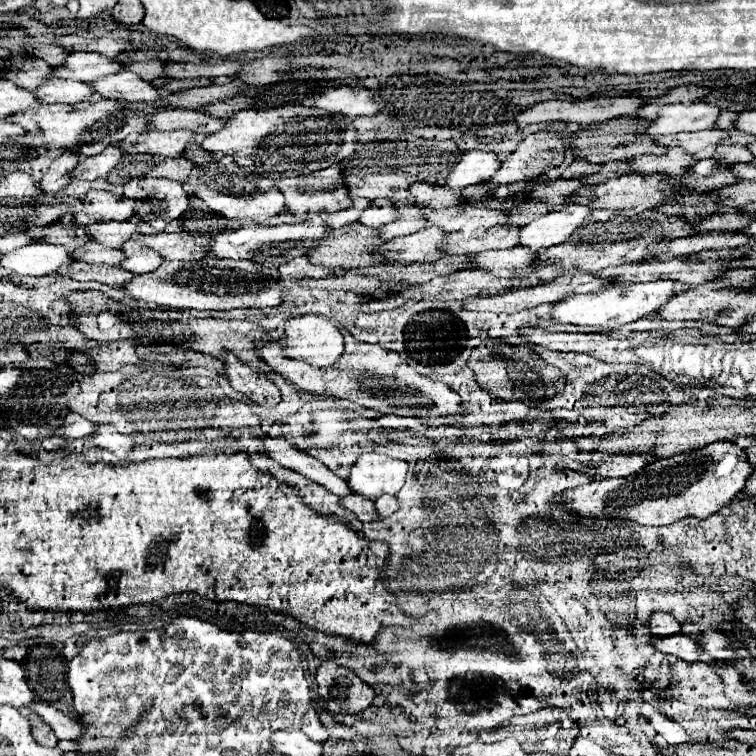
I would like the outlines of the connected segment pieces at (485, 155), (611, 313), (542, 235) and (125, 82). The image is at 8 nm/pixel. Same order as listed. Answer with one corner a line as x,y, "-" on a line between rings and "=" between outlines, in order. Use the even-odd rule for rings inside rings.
466,151
446,179
446,187
462,189
468,185
484,183
496,175
500,163
500,157
492,151
=
652,281
652,283
624,283
624,285
612,285
598,293
586,293
586,295
572,295
560,303
556,303
552,317
558,323
574,323
574,325
598,325
602,329
618,329
624,323
638,321
642,317
652,315
662,305
666,305
674,295
676,281
=
568,203
564,207
556,207
548,215
534,219
524,225
520,231
520,245
530,247
532,251
558,245
568,239
584,221
592,215
592,209
578,203
=
120,71
120,75
110,75
108,79
96,79
92,87
100,97
116,101
158,101
164,95
162,89
132,71

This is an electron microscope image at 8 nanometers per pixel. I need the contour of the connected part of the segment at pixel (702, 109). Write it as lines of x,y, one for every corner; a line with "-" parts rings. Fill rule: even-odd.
706,101
664,105
660,109
658,119
652,121
646,133
652,137
660,137
660,135
674,135
682,131
704,131
704,129
712,129
718,117
720,117
720,107

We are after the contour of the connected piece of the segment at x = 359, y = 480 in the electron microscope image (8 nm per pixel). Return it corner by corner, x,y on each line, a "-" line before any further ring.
374,451
358,455
358,461
352,465
348,485
368,497
378,499
380,495
396,495
408,471
408,463
400,459
390,459
386,455
378,455

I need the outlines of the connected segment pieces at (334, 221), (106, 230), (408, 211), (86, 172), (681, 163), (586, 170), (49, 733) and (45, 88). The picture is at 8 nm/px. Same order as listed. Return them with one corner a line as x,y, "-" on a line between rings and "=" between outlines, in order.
350,208
329,214
325,220
325,224
332,229
342,228
350,225
=
106,221
106,223
96,223
86,229
96,241
120,249
122,243
130,241
134,233
138,231
138,223
132,221
=
404,205
400,209
400,219
380,227
378,233
380,233
382,239
390,241
394,237
404,237
404,235
416,233
416,231
428,227
428,225
430,223
424,219
424,207
420,207
420,205
=
112,145
112,147
106,147
100,155
92,155
80,161
72,173
78,179
92,181
98,177
106,177
122,159
124,159
124,151
118,145
=
670,147
664,155
638,155
630,163
630,171
634,173
668,173
672,177
682,177
696,159
680,147
=
578,159
578,161
574,161
570,167
566,167
564,171
562,171
562,177
566,177
566,179
580,179
580,177
586,177
586,175
592,175
592,173
598,173
602,169
602,165
592,165
592,163
588,163
588,161
582,161
582,159
=
32,715
32,717
30,717
30,727
32,727
34,739
36,739
40,745
44,745
44,747
56,747
58,739
56,739
52,727
50,727
48,723
44,723
38,715
=
50,79
48,83
36,89
36,97
42,103
80,103
88,101
94,95
92,87
80,81
62,81

